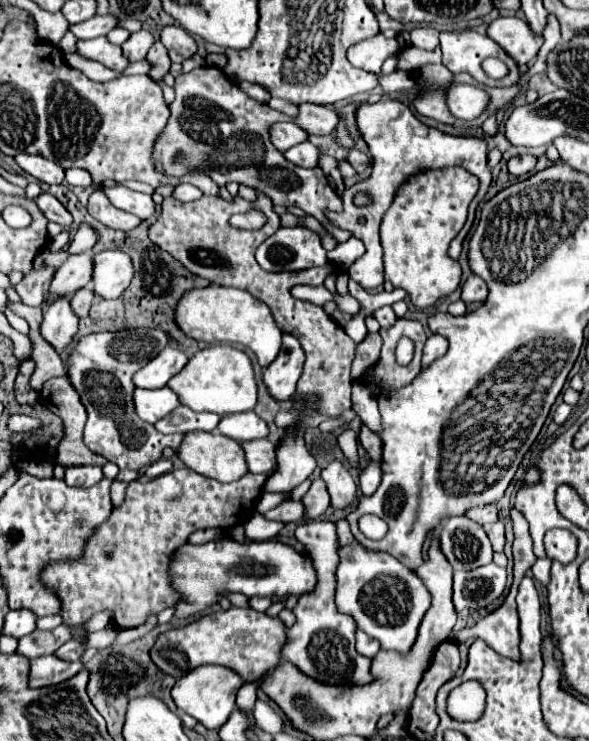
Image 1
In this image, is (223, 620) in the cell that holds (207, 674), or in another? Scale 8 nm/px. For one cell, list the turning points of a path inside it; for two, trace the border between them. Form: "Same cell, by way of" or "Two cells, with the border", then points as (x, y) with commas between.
Two cells, with the border (177, 680), (186, 675), (186, 673), (196, 669), (196, 667), (212, 664), (232, 669), (245, 682)

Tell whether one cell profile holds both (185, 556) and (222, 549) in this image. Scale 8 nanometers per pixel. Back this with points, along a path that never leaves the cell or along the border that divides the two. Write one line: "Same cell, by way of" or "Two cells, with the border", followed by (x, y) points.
Same cell, by way of (204, 557)

